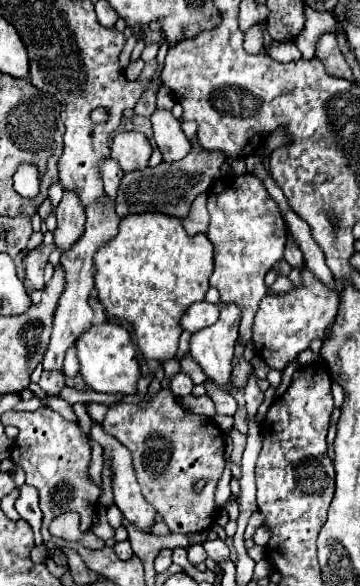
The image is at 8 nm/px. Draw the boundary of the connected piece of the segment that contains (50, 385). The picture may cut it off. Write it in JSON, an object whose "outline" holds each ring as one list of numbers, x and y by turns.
{"outline":[[43,370,39,386,47,394,57,394,65,386,65,376,61,370]]}

